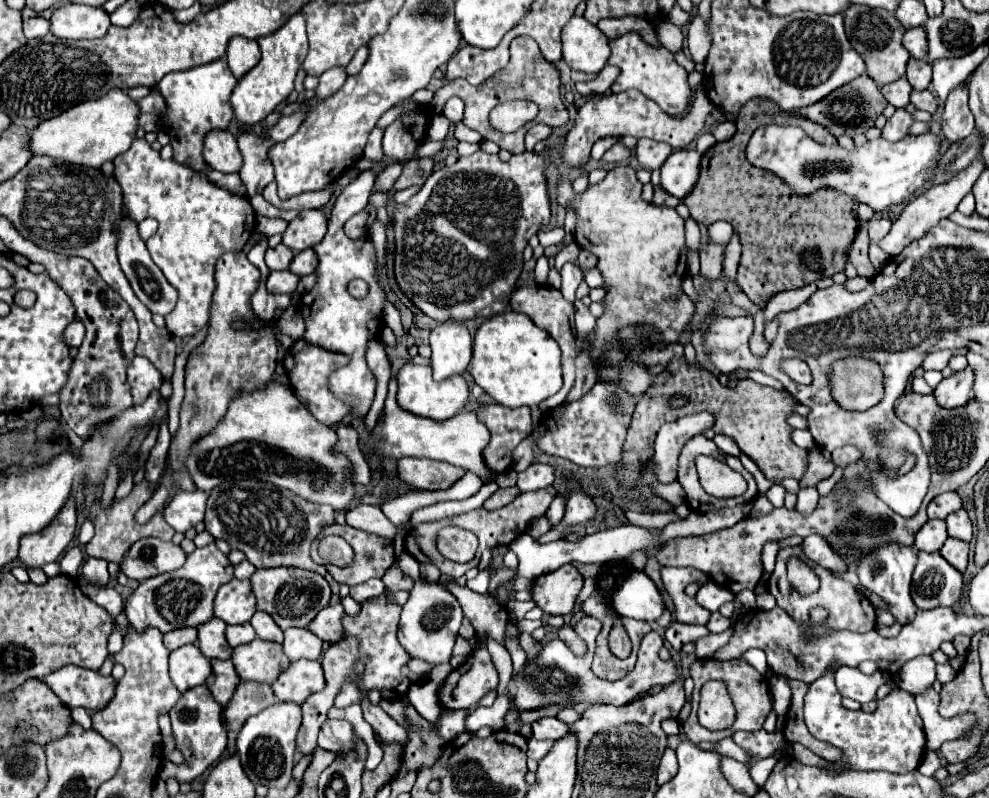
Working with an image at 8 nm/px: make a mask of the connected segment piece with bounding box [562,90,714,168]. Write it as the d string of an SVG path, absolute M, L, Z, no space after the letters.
M626 90L626 92L610 94L610 96L604 96L598 100L588 100L584 106L580 106L578 116L576 116L576 126L570 130L570 134L562 142L564 160L566 160L568 168L584 166L590 156L592 144L598 138L612 136L612 134L650 138L654 142L666 142L674 150L688 148L694 142L694 138L698 136L698 132L704 128L704 122L706 122L712 108L714 106L710 104L710 100L704 92L696 92L692 112L688 112L688 116L684 116L684 118L672 118L672 116L664 114L662 108L658 108L658 104L654 104L652 100L642 96L638 90Z

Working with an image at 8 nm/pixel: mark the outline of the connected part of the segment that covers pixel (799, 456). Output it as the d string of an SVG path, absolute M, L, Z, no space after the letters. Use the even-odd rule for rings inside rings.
M684 356L674 358L654 380L652 386L644 392L644 396L636 404L636 412L632 418L632 426L628 430L628 438L624 444L624 458L618 474L624 480L636 480L640 476L640 464L652 460L652 446L654 438L664 422L678 420L680 416L708 410L716 416L714 432L730 436L736 440L738 448L750 456L760 470L766 474L768 480L782 480L782 478L794 478L800 480L806 470L806 450L798 448L790 432L792 428L786 424L786 416L792 414L794 406L798 402L794 396L790 396L786 390L778 392L768 386L760 386L756 382L742 382L742 386L722 386L718 378L708 372L698 362L688 362ZM676 392L686 392L690 396L688 404L684 408L670 408L668 400Z

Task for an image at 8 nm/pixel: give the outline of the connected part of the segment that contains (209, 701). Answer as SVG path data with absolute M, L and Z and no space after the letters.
M202 684L202 686L196 686L182 694L182 698L170 710L170 718L172 718L172 738L176 742L176 748L182 752L184 762L178 766L162 764L160 778L166 780L170 776L176 776L180 782L192 782L206 768L210 768L214 762L218 762L226 750L226 730L222 726L222 706L216 704L210 690Z

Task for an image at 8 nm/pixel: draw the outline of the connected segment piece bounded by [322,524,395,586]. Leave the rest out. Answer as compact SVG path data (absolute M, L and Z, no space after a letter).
M346 524L326 526L322 534L342 536L354 548L354 560L350 566L346 568L330 566L330 564L326 566L338 584L356 586L371 578L382 578L384 572L395 563L394 550L390 552L390 545L393 546L392 540L378 538L377 535L368 532L360 532Z

